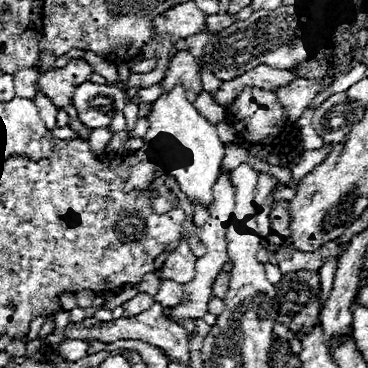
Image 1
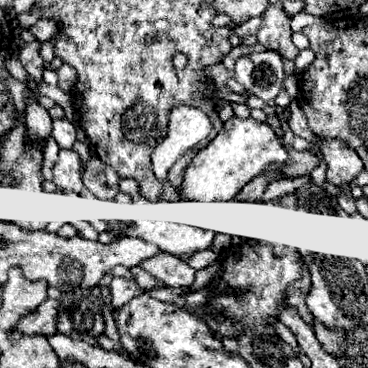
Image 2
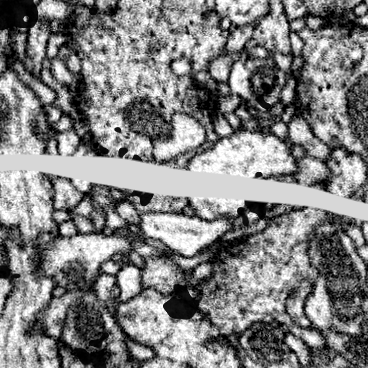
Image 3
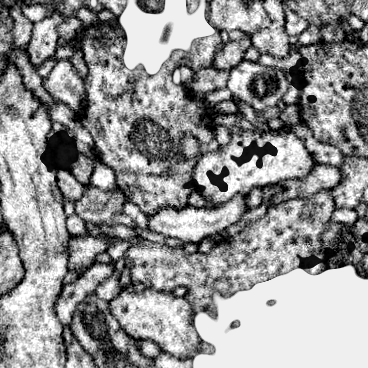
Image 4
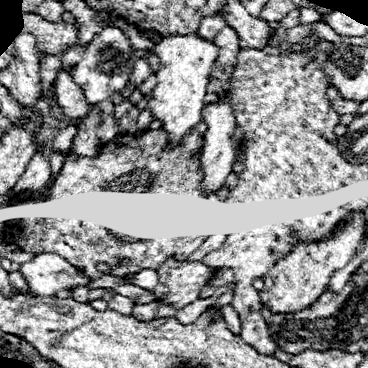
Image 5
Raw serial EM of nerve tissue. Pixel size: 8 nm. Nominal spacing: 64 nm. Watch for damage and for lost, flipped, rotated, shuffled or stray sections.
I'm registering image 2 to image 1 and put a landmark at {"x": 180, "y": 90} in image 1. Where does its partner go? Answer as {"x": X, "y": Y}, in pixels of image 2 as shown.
{"x": 278, "y": 156}

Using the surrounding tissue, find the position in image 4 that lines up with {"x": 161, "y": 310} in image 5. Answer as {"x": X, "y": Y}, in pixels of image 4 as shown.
{"x": 73, "y": 198}

